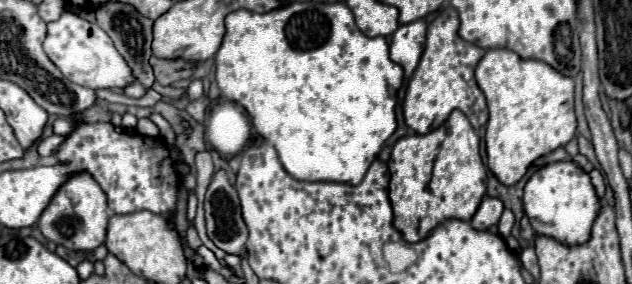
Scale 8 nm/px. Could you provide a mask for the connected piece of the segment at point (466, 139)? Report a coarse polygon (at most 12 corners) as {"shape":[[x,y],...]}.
{"shape":[[460,110],[400,138],[388,170],[410,244],[486,194],[480,140]]}

